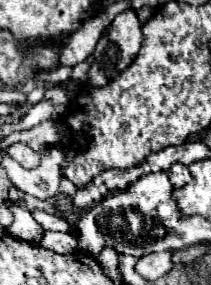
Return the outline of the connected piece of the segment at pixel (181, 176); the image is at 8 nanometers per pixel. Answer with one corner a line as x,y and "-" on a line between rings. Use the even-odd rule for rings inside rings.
176,163
176,165
172,165
170,167
170,183
174,185
174,187
184,187
192,177
190,177
190,171
188,171
188,167
186,165
180,165
180,163

